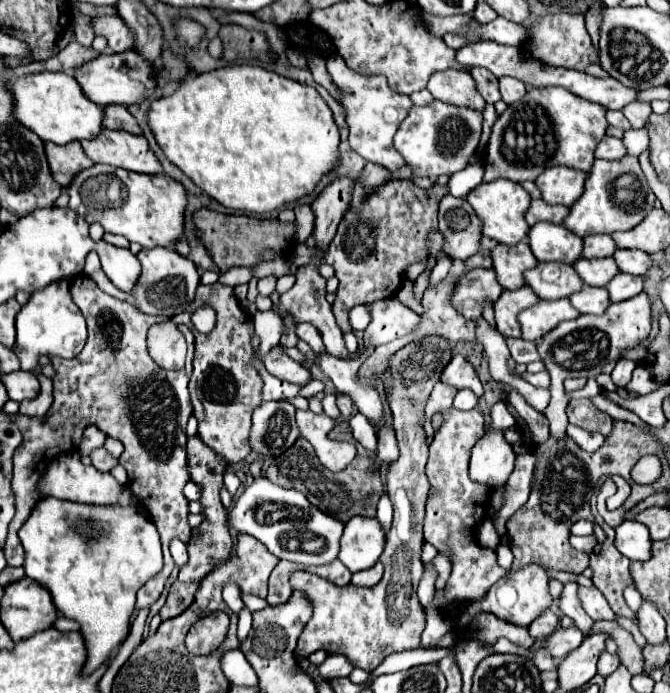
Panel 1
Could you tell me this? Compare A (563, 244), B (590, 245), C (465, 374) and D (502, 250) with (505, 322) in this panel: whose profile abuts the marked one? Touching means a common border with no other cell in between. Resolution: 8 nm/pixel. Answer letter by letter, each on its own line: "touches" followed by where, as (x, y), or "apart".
A: apart
B: apart
C: apart
D: touches (515, 288)

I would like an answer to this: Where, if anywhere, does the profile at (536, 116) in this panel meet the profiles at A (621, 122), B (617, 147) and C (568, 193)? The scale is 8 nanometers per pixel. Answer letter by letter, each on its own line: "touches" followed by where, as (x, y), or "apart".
A: touches (605, 117)
B: touches (596, 145)
C: touches (557, 166)

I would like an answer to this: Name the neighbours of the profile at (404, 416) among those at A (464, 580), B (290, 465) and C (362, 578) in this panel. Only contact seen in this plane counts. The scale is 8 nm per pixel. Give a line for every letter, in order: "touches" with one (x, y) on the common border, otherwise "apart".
A: touches (427, 495)
B: touches (383, 484)
C: touches (377, 582)

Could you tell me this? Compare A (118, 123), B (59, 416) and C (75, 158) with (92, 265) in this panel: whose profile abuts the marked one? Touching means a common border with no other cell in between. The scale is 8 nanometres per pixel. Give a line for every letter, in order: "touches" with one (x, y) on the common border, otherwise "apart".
A: apart
B: touches (104, 291)
C: apart

